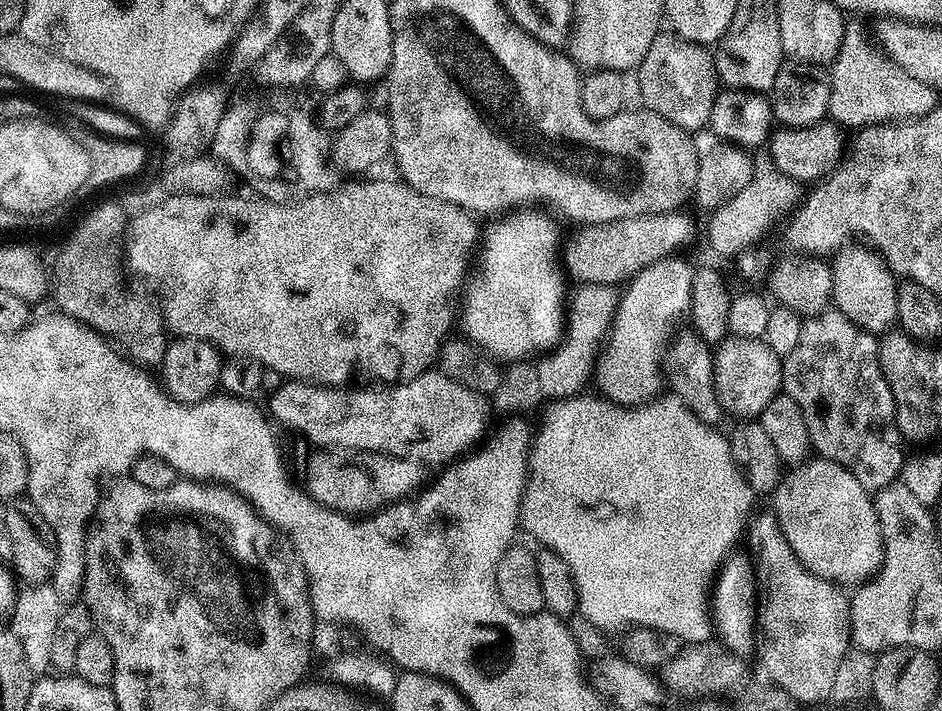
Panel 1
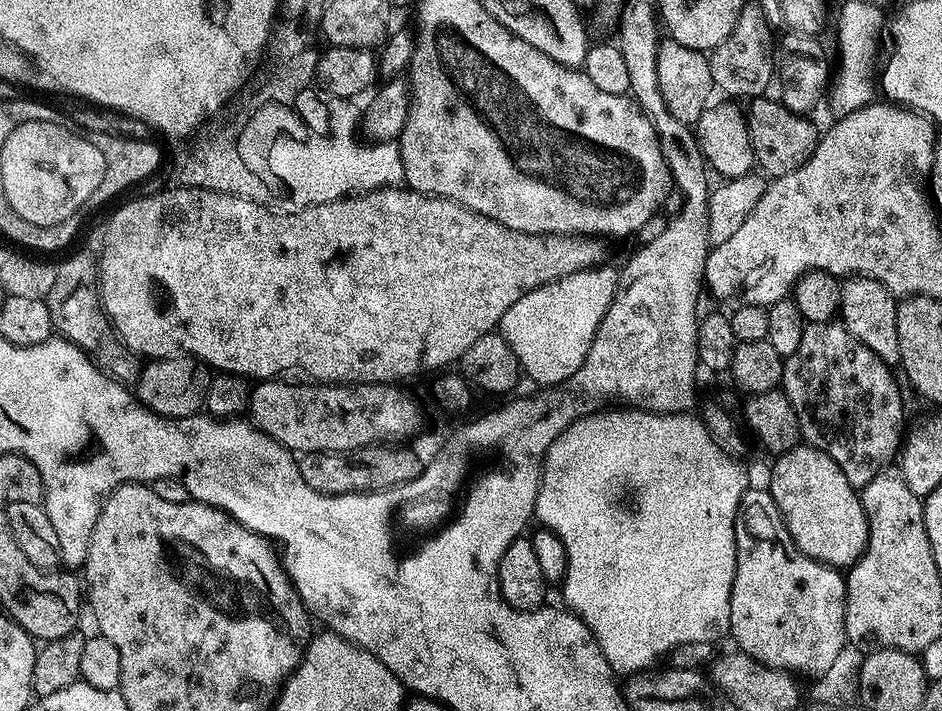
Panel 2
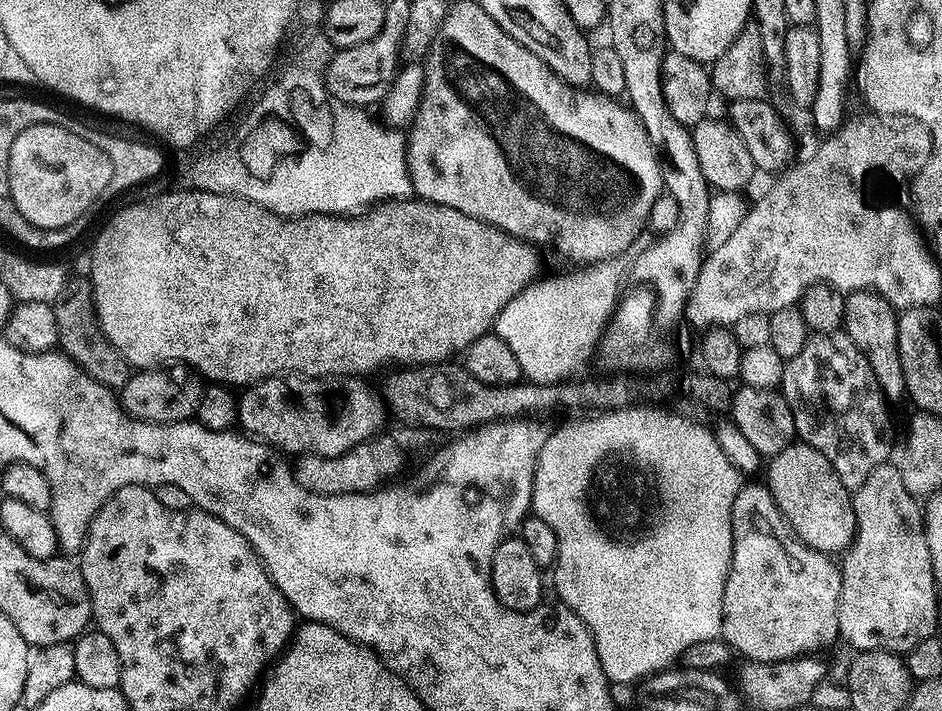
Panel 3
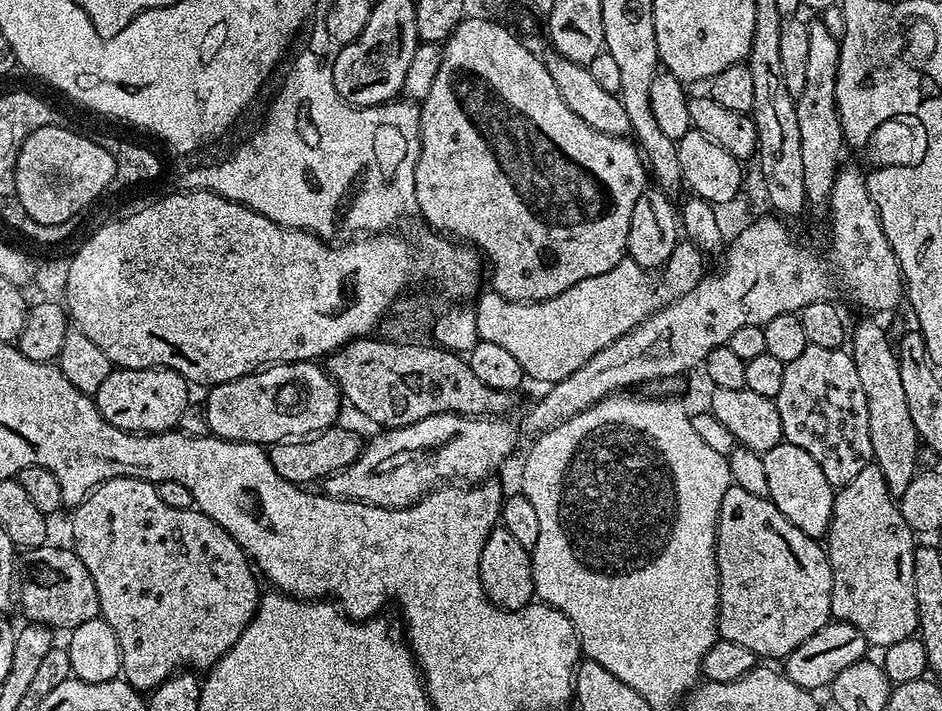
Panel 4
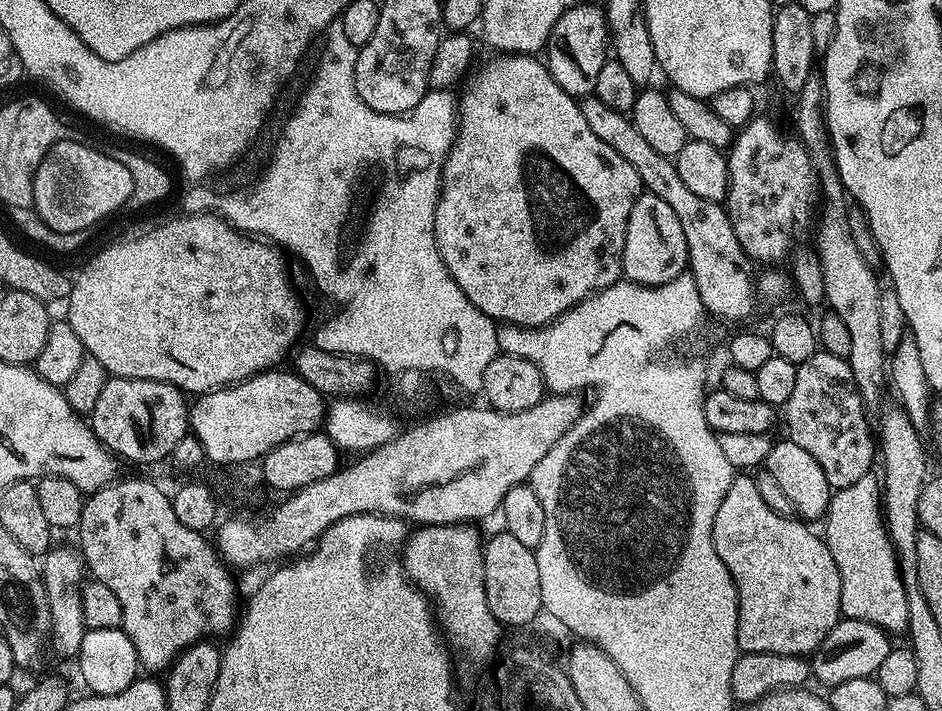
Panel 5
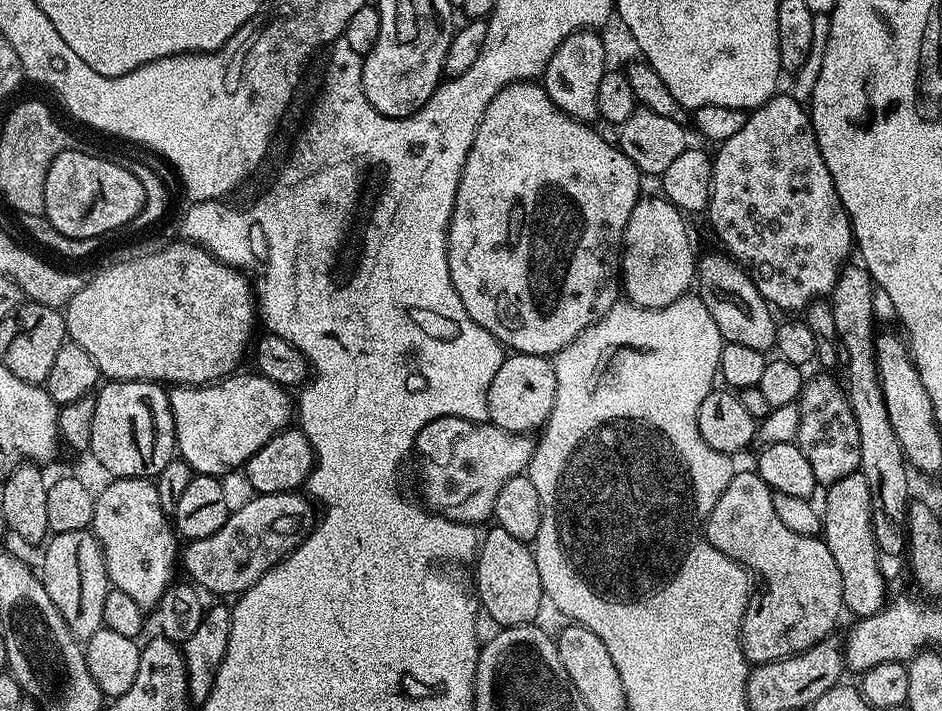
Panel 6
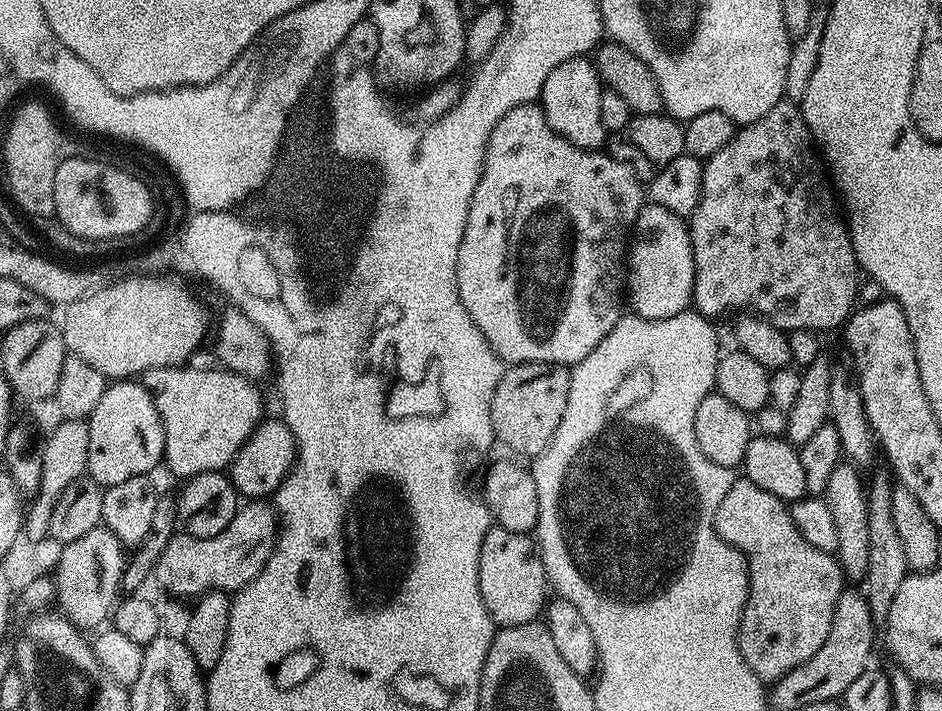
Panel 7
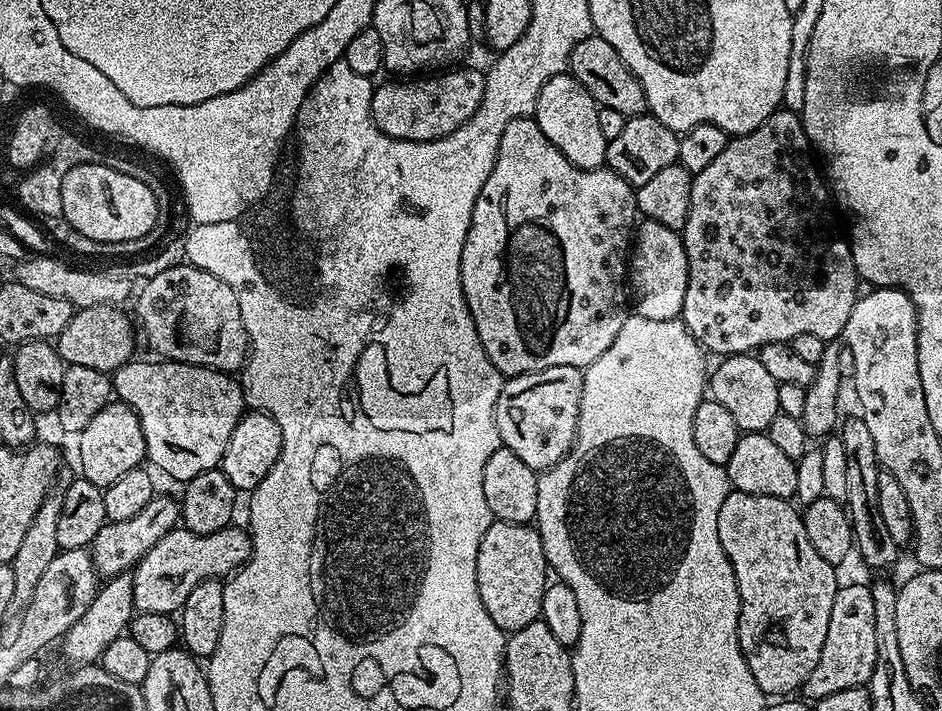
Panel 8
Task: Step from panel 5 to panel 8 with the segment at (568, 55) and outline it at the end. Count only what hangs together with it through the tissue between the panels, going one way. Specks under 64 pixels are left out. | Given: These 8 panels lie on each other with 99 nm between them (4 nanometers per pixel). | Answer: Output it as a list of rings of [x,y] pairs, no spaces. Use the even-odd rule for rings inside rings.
[[[560,72],[550,78],[546,86],[542,86],[534,118],[542,134],[546,134],[546,138],[550,138],[550,142],[554,142],[554,146],[558,146],[558,150],[562,150],[562,154],[566,154],[566,158],[574,162],[574,166],[602,168],[605,167],[604,155],[609,140],[602,138],[602,130],[598,127],[599,109],[600,105],[586,90],[586,86],[582,86],[582,82],[575,80],[568,72]]]

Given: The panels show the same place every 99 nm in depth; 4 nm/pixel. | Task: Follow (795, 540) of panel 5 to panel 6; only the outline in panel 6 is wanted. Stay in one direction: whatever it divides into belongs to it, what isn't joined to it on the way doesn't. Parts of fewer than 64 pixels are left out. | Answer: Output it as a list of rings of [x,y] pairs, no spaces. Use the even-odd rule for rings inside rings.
[[[737,471],[702,525],[705,538],[719,552],[737,560],[751,573],[755,583],[756,580],[760,583],[748,597],[748,609],[740,627],[740,645],[752,666],[786,658],[792,648],[792,606],[798,606],[800,594],[810,598],[810,592],[838,586],[838,578],[842,578],[838,563],[820,536],[794,534],[779,520],[772,494],[759,472]]]

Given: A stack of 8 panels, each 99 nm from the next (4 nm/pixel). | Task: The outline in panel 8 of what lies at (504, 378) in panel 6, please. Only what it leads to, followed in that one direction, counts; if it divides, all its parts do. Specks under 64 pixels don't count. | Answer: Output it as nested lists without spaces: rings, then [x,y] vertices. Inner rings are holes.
[[[550,366],[546,370],[507,377],[494,413],[499,443],[514,450],[538,474],[553,468],[576,440],[583,381],[583,371],[574,366]]]

